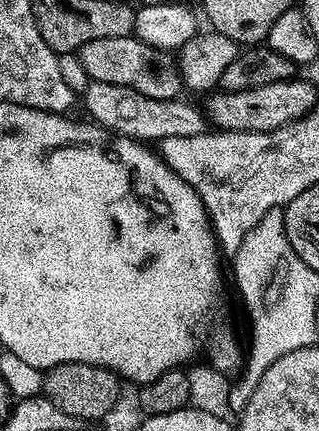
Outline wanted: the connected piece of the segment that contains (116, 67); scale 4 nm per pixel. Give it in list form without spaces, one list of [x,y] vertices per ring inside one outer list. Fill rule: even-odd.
[[[133,36],[129,38],[109,38],[108,40],[94,40],[84,44],[76,51],[80,64],[88,72],[91,82],[104,81],[121,87],[134,88],[144,96],[155,100],[177,99],[184,90],[182,69],[178,66],[178,59],[169,50],[152,48]]]

